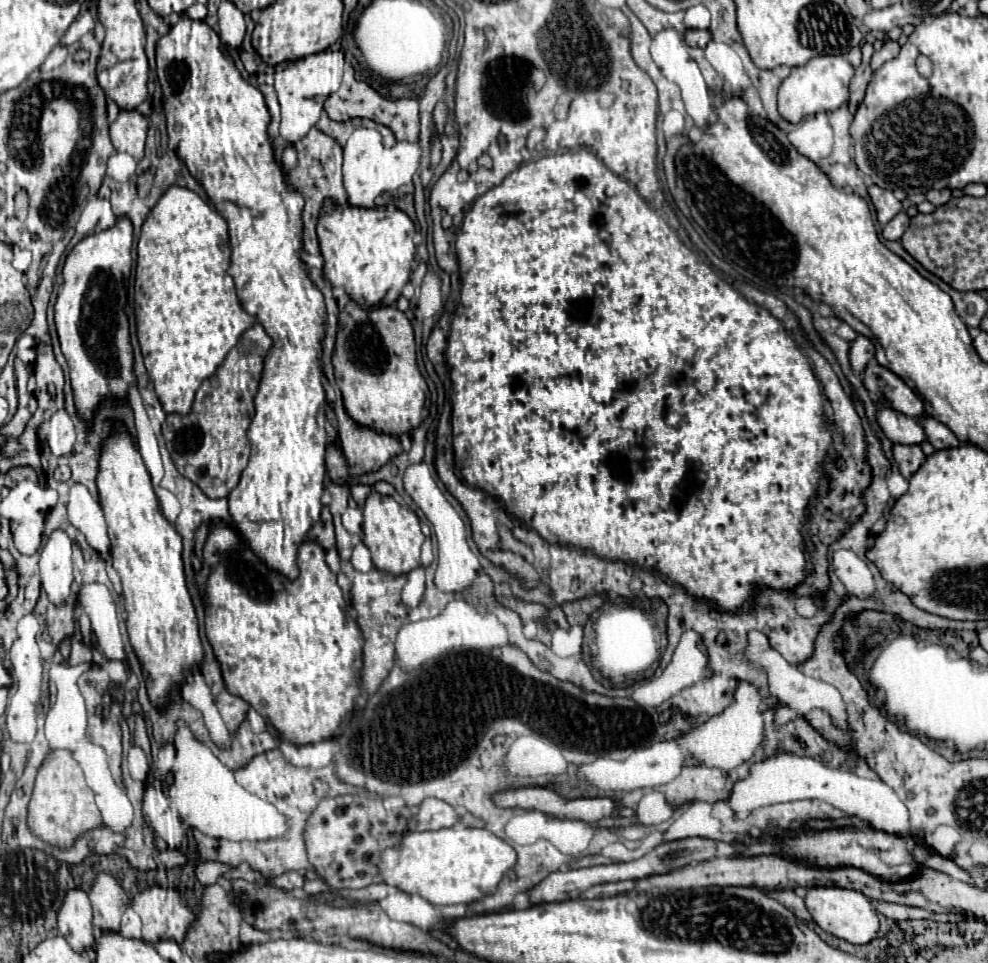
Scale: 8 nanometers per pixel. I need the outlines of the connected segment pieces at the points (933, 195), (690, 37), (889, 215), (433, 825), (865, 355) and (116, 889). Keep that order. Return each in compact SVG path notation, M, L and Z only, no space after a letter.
M941 189L941 191L929 191L927 193L927 201L931 201L933 205L945 205L951 199L951 189Z
M689 29L689 31L685 33L685 43L687 43L689 47L701 47L701 49L703 49L709 41L711 41L711 33L709 33L709 31Z
M877 185L869 187L869 197L877 209L877 219L881 225L891 221L901 211L901 201L895 197L893 191L879 189Z
M427 799L419 805L417 815L411 819L411 831L453 827L455 823L459 823L459 813L455 807L441 799Z
M857 335L857 339L851 341L851 347L849 347L849 361L851 361L851 367L855 371L855 375L861 375L863 369L867 367L869 359L875 355L875 345L871 345L871 341L863 335Z
M99 873L95 885L89 891L89 899L93 905L95 935L105 931L119 931L119 921L123 911L129 907L129 901L115 877Z

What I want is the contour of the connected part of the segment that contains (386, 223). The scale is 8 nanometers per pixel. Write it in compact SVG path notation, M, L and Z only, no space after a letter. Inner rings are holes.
M327 201L323 217L317 225L321 255L325 257L323 277L333 287L343 287L345 293L363 309L377 305L393 305L403 285L409 281L411 263L415 259L415 225L399 209L359 209L359 207L337 207Z

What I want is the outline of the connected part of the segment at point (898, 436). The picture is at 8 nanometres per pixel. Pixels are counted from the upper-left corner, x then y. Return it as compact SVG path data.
M881 403L875 405L877 405L877 423L881 425L889 441L901 445L913 445L913 443L919 445L921 441L925 441L925 433L917 419L893 411L889 407L881 407Z

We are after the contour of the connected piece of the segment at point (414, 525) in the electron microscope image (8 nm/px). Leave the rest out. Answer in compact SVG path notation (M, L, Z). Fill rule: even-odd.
M371 491L367 497L367 503L363 507L363 543L369 547L373 565L385 573L391 575L407 575L409 571L421 567L421 545L425 541L425 535L421 533L419 517L415 511L401 507L393 497L379 495L377 491Z

